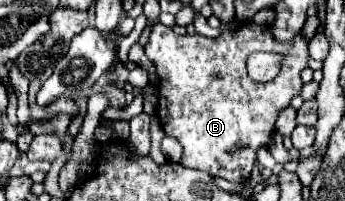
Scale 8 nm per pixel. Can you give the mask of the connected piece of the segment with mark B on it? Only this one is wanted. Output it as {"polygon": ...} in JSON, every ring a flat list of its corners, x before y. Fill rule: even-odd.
{"polygon":[[157,22,151,28,151,36,145,44,147,58,155,64,159,76,159,106,157,114,163,124,167,136,173,136,183,146,181,164,187,168,203,170,211,176,225,178,233,184,241,184,249,178,255,162,257,162,257,148,271,142,275,134,275,120,281,108,289,106,291,98,301,92,301,70,307,68,309,52,307,42,297,36,291,44,277,42,267,24,259,26,255,22,247,22,237,26,233,32,223,32,219,38,207,38,201,34,185,34,177,36,171,28],[251,52,275,52,283,56,281,72,269,82,255,82,247,76,245,62]]}

